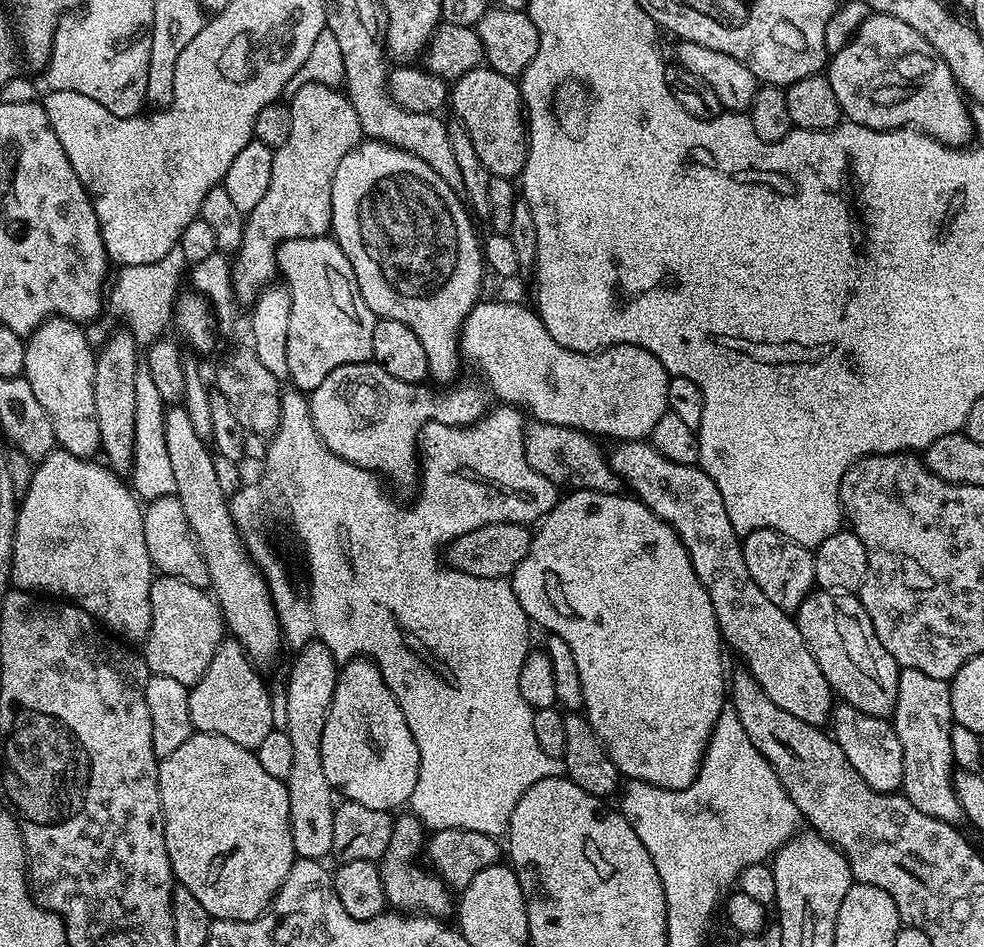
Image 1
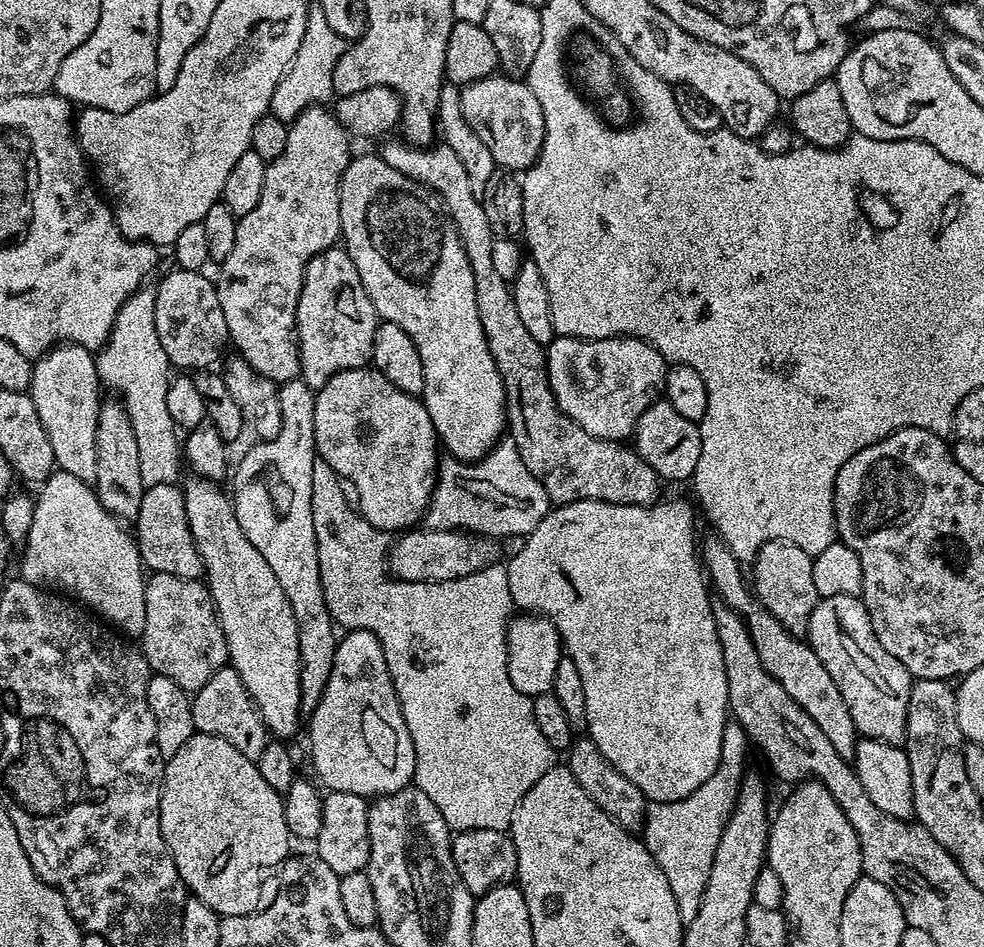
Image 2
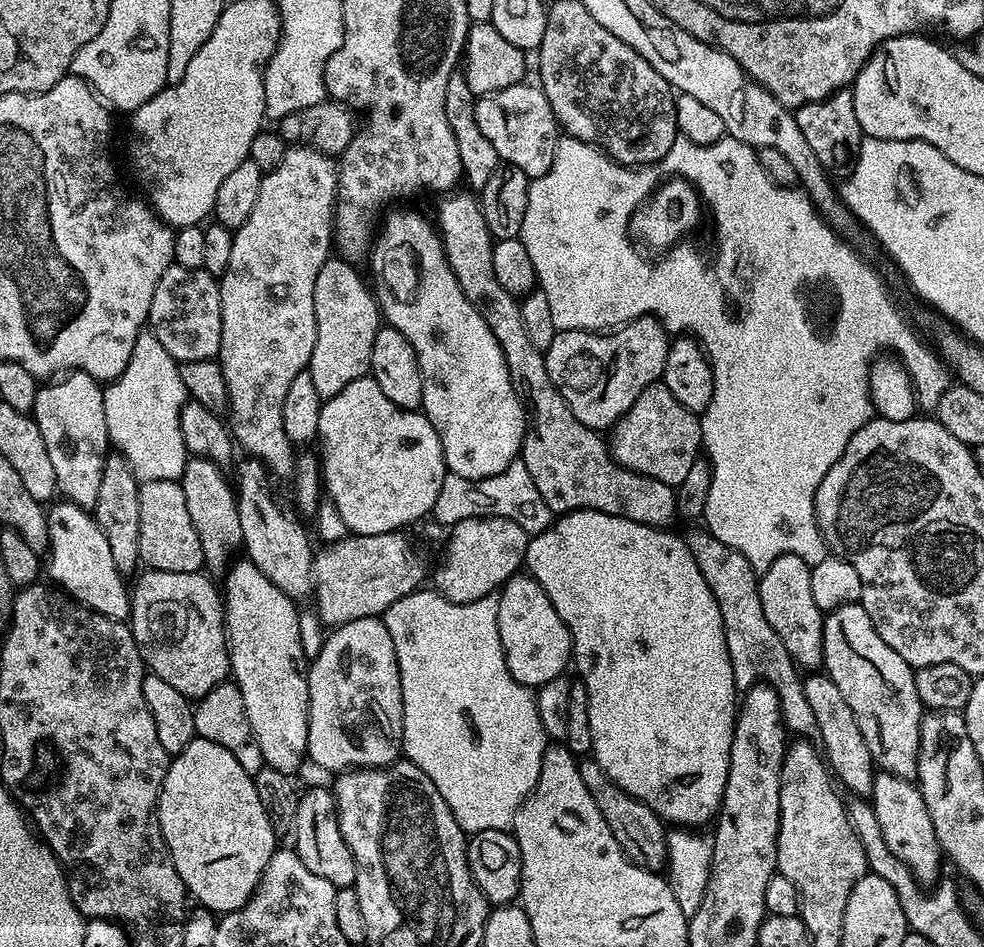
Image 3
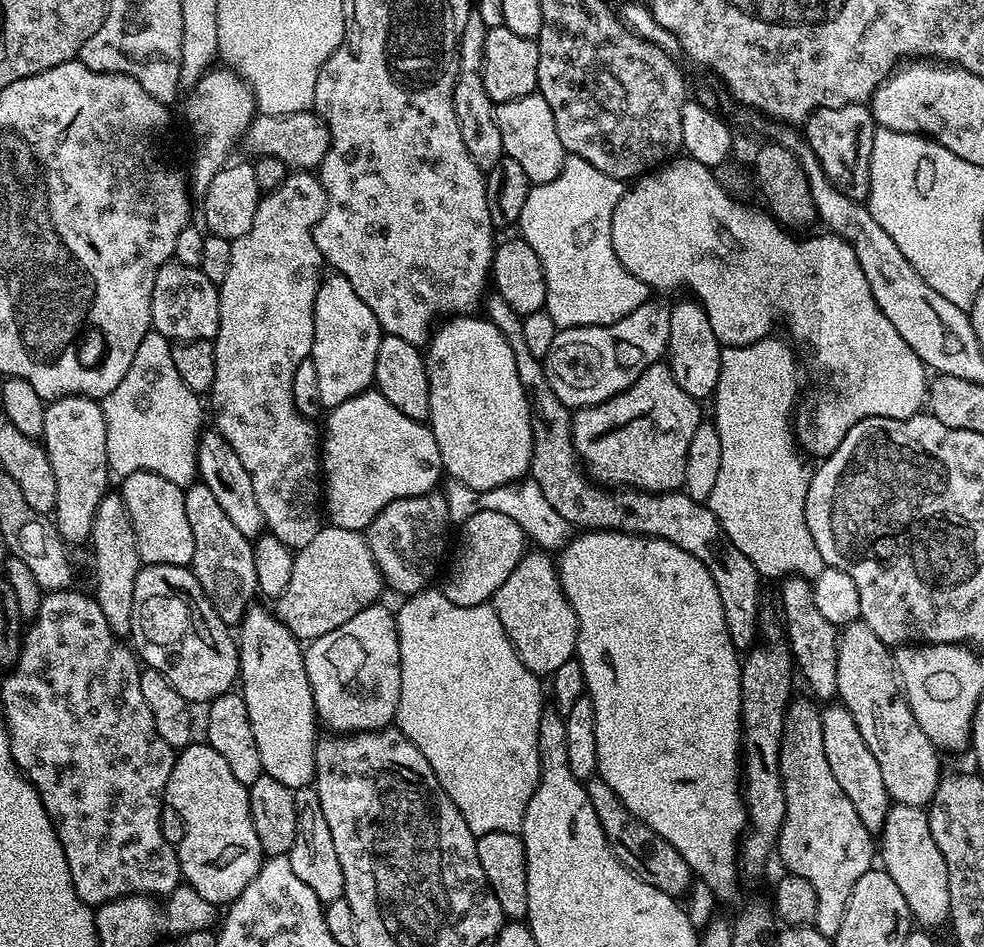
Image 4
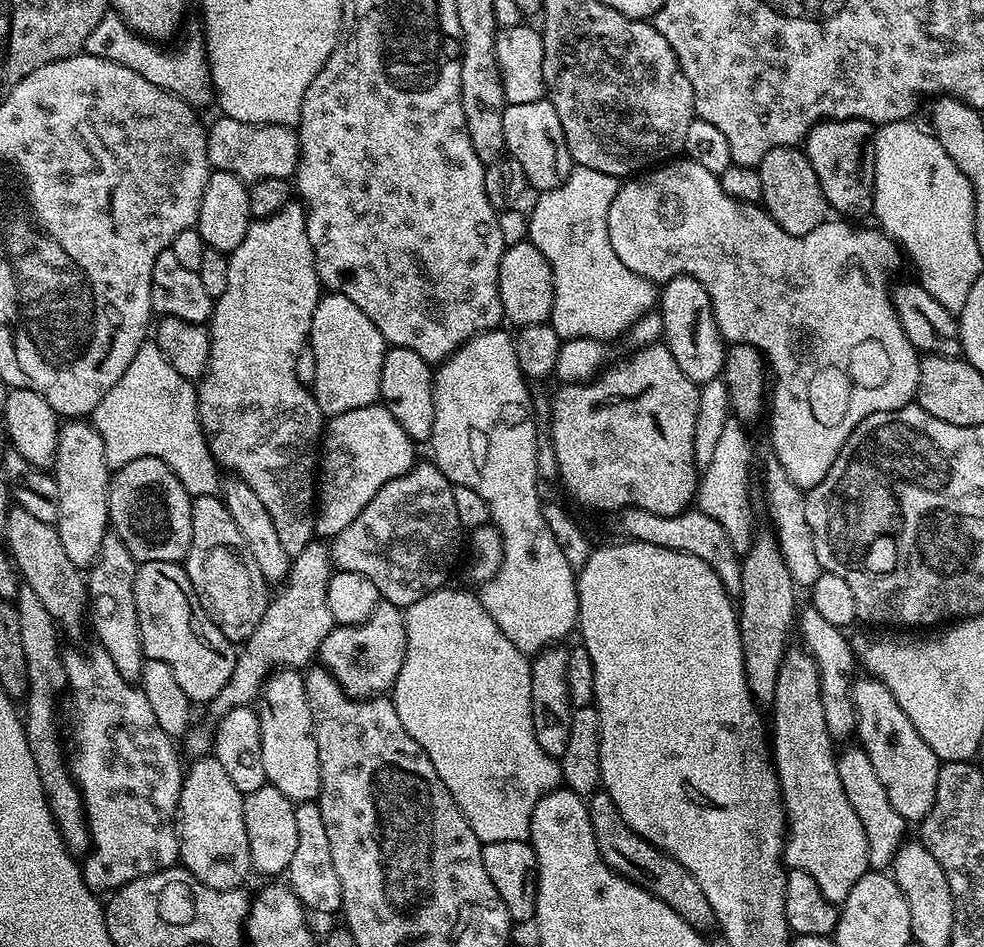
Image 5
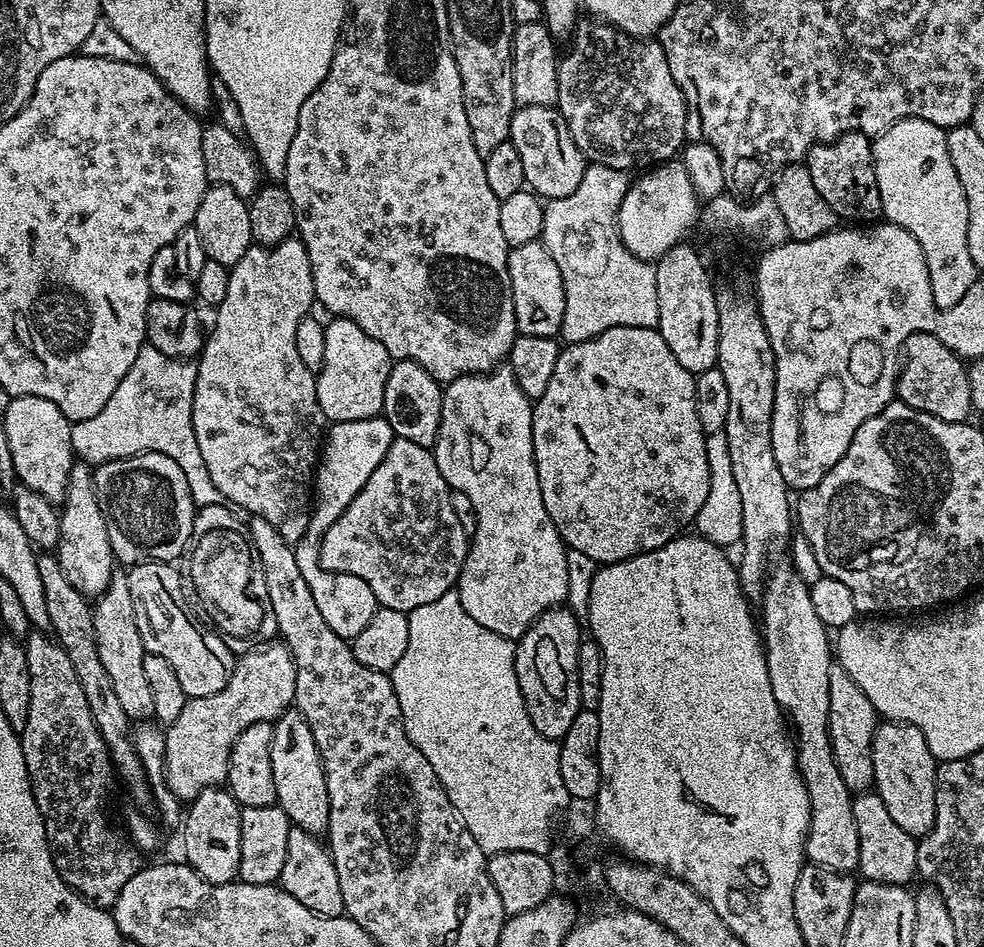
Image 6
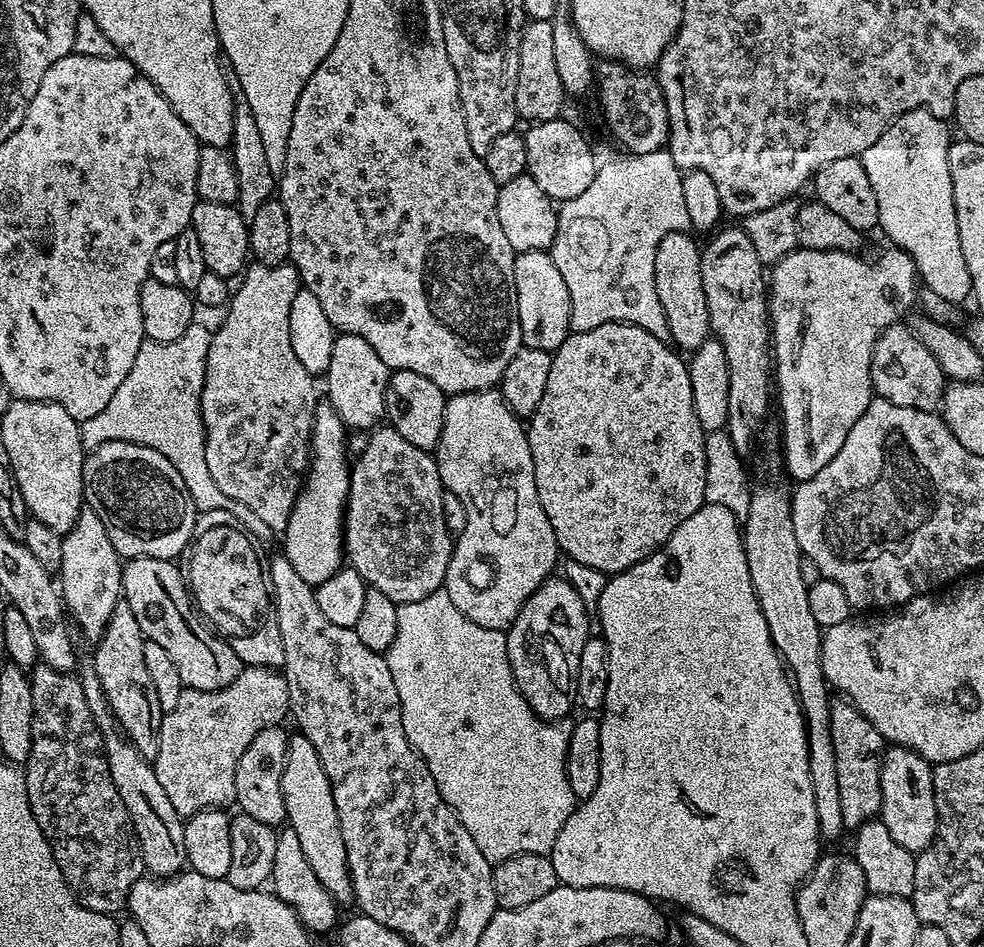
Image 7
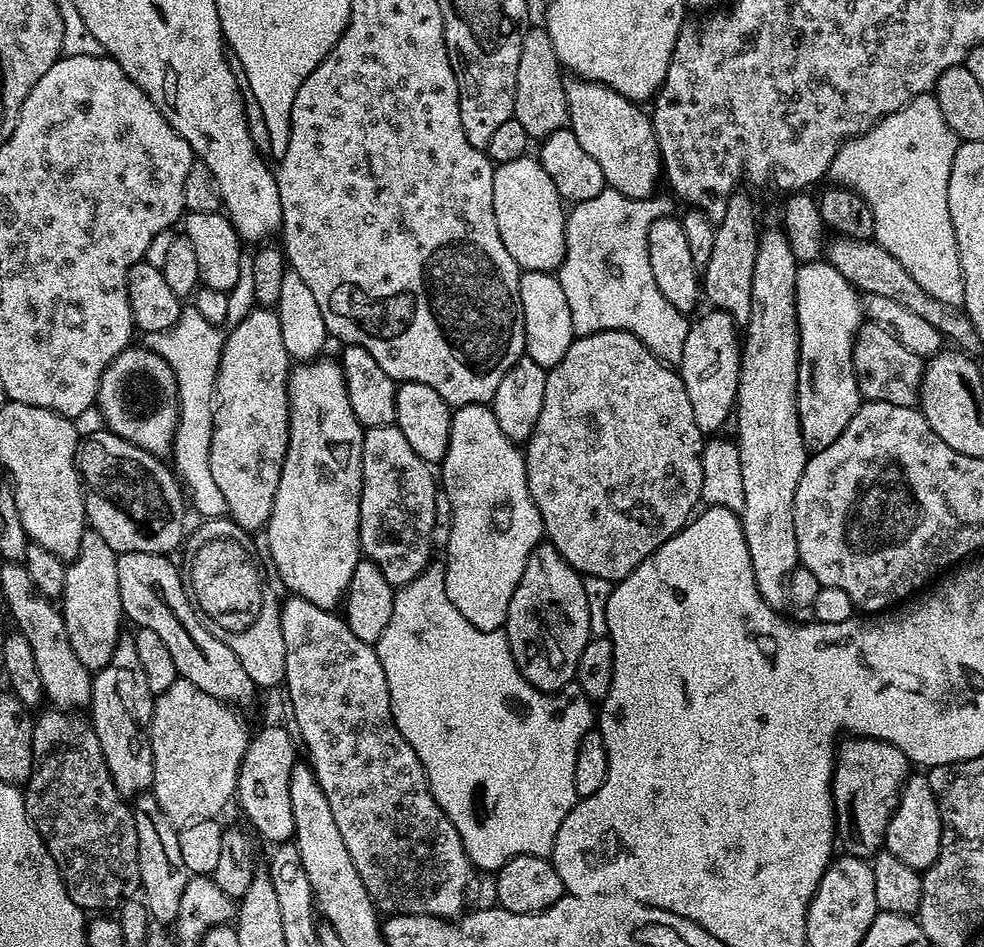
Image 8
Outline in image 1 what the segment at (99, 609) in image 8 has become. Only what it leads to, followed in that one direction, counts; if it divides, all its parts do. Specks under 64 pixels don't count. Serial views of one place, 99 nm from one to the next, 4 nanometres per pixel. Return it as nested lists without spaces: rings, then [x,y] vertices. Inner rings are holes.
[[[52,316],[48,320],[43,320],[31,336],[26,340],[26,362],[24,363],[25,378],[30,382],[30,386],[34,390],[38,402],[42,406],[42,410],[46,410],[46,414],[50,414],[50,426],[54,426],[54,434],[56,435],[56,443],[61,449],[70,454],[74,454],[79,460],[91,460],[100,452],[100,435],[98,434],[98,418],[94,414],[94,366],[96,365],[96,352],[94,348],[87,342],[87,334],[85,329],[81,327],[75,320],[67,320],[65,316]]]

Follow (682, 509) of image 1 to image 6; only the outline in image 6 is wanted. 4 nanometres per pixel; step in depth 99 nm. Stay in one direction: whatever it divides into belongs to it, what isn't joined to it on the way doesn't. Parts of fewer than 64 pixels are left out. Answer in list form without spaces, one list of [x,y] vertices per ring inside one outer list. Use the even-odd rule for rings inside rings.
[[[869,790],[852,797],[852,809],[858,826],[858,858],[860,859],[859,875],[864,880],[882,882],[890,886],[908,886],[912,879],[917,879],[916,846],[917,837],[906,834],[894,818],[890,818],[890,810],[886,810],[886,802]]]

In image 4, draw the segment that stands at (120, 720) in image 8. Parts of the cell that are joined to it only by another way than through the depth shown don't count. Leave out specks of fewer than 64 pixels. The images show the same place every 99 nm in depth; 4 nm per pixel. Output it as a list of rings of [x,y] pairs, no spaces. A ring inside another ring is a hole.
[[[119,491],[105,492],[102,502],[98,502],[90,537],[91,544],[92,552],[96,555],[94,599],[98,606],[102,606],[102,614],[106,617],[106,622],[110,622],[110,630],[114,630],[118,637],[127,637],[132,631],[134,578],[138,578],[142,561],[138,554],[138,538],[134,534],[134,526],[126,510],[126,502],[120,497]]]

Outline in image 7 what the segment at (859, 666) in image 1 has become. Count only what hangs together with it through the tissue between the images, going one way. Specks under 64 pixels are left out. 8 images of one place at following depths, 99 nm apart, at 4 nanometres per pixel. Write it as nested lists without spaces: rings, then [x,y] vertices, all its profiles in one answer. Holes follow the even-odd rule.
[[[892,746],[885,751],[882,766],[882,806],[879,819],[884,821],[890,838],[914,854],[924,852],[936,836],[933,765],[912,748]]]

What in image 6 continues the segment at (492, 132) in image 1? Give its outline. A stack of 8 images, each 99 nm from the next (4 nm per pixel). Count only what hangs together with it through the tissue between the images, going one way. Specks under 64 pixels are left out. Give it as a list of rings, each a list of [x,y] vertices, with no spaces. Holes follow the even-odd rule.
[[[517,107],[510,122],[508,139],[514,150],[518,150],[525,185],[537,196],[545,201],[557,200],[566,198],[566,194],[574,194],[574,190],[578,190],[578,182],[582,182],[586,161],[582,150],[578,150],[570,134],[570,126],[566,126],[566,118],[562,118],[559,108]]]

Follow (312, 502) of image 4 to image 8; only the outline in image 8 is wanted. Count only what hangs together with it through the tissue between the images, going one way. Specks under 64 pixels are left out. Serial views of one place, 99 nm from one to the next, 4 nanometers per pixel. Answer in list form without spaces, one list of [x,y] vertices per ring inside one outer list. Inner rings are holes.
[[[256,306],[244,316],[224,338],[224,349],[216,375],[216,394],[212,401],[212,437],[210,438],[210,474],[226,498],[227,515],[240,528],[252,532],[267,525],[282,462],[288,449],[288,373],[290,344],[282,338],[280,317],[271,307]]]

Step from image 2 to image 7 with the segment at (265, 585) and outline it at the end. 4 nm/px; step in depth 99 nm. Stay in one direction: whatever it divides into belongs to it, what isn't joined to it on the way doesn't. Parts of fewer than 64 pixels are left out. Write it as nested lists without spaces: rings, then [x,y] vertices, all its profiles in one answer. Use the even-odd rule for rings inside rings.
[[[292,734],[288,737],[288,757],[282,770],[282,794],[286,806],[287,827],[294,834],[298,834],[298,843],[306,853],[306,862],[310,862],[311,869],[318,876],[318,882],[337,905],[351,905],[354,897],[346,858],[346,842],[342,842],[338,806],[334,806],[330,778],[326,778],[326,770],[322,770],[318,750],[314,750],[310,738],[302,734]]]

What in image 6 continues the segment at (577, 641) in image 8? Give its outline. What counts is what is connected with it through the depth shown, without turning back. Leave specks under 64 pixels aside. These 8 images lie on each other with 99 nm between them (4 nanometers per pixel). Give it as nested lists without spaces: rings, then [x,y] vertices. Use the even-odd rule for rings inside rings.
[[[567,606],[547,608],[516,644],[516,677],[530,714],[534,730],[560,741],[581,712],[578,686],[578,650],[582,643],[582,624]]]

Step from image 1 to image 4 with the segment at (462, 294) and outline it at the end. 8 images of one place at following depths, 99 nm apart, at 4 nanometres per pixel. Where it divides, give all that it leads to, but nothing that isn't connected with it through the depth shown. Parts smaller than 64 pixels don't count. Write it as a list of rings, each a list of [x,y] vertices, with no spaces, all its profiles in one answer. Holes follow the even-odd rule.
[[[479,315],[453,316],[433,331],[424,352],[428,375],[430,410],[427,423],[438,444],[443,471],[458,484],[474,492],[494,492],[507,484],[515,484],[529,475],[532,467],[532,419],[528,396],[518,382],[518,366],[510,342],[488,319]]]

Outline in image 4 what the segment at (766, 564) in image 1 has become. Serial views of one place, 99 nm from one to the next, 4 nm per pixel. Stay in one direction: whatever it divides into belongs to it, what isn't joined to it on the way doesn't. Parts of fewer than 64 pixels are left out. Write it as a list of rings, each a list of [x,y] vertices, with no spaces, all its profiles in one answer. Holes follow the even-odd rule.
[[[786,576],[783,577],[779,581],[780,584],[780,612],[782,615],[784,615],[784,620],[782,619],[782,632],[783,635],[786,637],[786,643],[788,645],[788,651],[792,653],[792,659],[794,661],[794,668],[795,671],[798,673],[799,679],[800,676],[802,679],[805,680],[806,683],[808,683],[808,688],[813,697],[817,701],[820,702],[832,702],[837,699],[836,691],[838,690],[838,642],[840,641],[839,635],[838,635],[838,628],[837,625],[831,624],[830,622],[826,622],[826,617],[818,611],[818,605],[814,602],[814,590],[812,589],[812,581],[805,580],[802,576]]]

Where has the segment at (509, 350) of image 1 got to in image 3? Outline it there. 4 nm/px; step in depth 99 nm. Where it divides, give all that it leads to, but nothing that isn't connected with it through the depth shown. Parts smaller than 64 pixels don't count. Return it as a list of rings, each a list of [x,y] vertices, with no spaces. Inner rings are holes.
[[[643,316],[603,333],[557,332],[545,352],[547,373],[574,416],[587,428],[602,432],[628,412],[646,386],[663,377],[669,343],[669,333],[655,316]]]

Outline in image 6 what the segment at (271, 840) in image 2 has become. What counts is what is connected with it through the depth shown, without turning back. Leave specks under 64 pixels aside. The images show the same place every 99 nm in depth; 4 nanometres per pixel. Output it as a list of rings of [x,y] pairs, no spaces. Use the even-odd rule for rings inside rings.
[[[217,786],[202,790],[187,805],[184,820],[183,859],[199,876],[211,884],[231,884],[240,875],[242,854],[241,807],[227,787]]]

